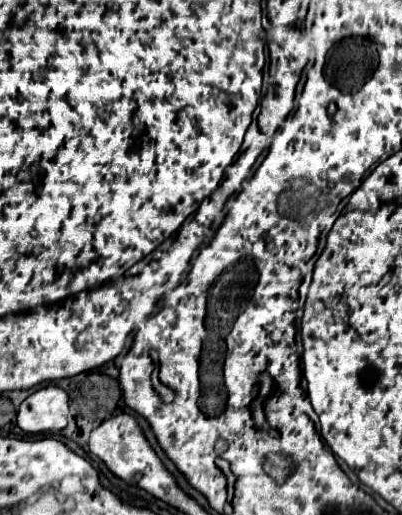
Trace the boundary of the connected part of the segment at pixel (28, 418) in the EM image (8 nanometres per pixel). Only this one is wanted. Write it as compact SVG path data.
M49 385L29 395L19 411L17 425L25 433L58 433L66 427L69 397L63 389Z

